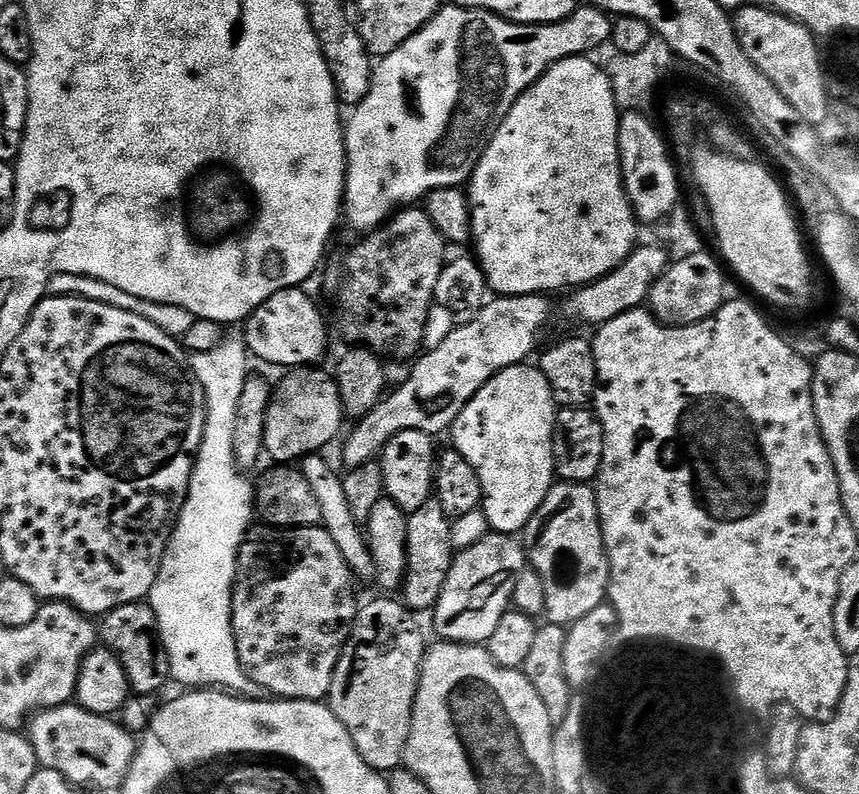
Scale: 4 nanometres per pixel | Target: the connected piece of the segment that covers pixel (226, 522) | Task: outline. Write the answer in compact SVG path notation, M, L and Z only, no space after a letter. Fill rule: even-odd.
M238 336L236 338L225 337L213 350L193 353L189 359L192 372L198 378L204 392L204 406L206 409L204 413L204 433L202 434L200 449L196 451L196 467L192 469L188 497L182 506L180 517L176 520L176 528L172 532L168 549L164 551L164 557L160 563L160 573L156 579L156 585L153 586L150 593L150 603L154 614L158 618L158 630L168 655L168 671L171 679L173 681L177 680L180 684L185 684L183 687L188 690L227 690L232 694L244 694L247 693L244 691L250 688L249 678L240 666L238 650L234 642L234 630L232 629L232 587L236 585L236 561L240 558L240 547L249 535L248 527L252 524L252 516L254 520L254 484L253 481L250 482L244 477L247 475L241 469L237 468L236 459L234 458L234 422L238 418L238 398L242 398L243 387L246 378L250 374L248 360L250 361L250 353L247 345Z

